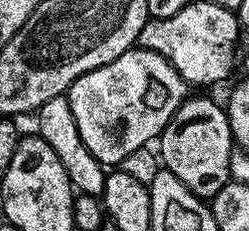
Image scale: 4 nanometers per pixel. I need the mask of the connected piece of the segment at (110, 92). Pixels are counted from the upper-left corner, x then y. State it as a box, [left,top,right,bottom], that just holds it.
[65,46,189,166]

